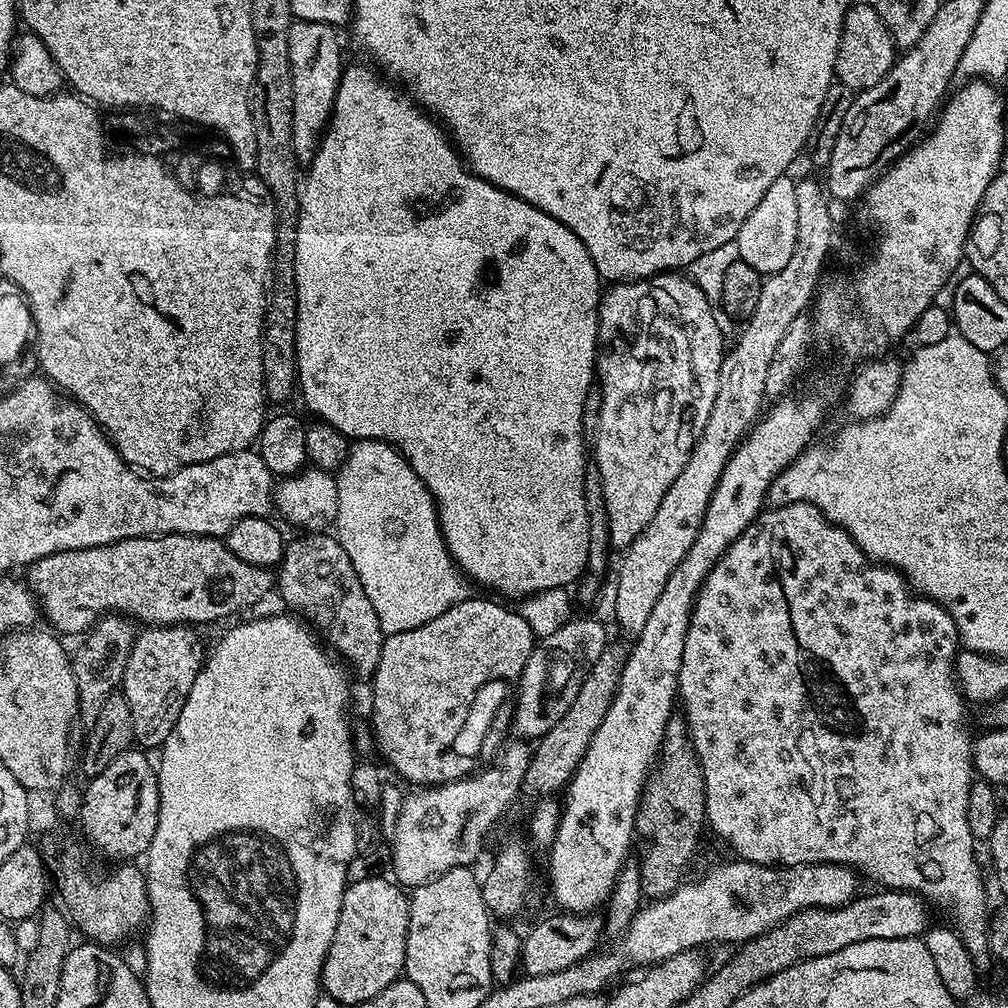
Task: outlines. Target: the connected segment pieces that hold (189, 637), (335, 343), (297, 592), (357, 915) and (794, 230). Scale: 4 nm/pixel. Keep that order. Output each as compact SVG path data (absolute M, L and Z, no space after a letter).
M148 626L132 644L122 691L130 706L132 735L141 749L159 749L174 730L178 714L182 714L190 686L194 686L194 678L202 667L202 656L196 653L196 632L192 626Z
M352 64L340 73L340 85L336 91L336 101L332 107L332 119L328 126L320 148L312 163L307 165L308 177L303 177L300 193L300 221L296 227L296 370L298 373L298 392L304 395L304 404L313 412L313 417L338 431L353 441L383 440L391 444L422 478L426 490L430 490L432 499L436 502L436 515L440 517L440 532L448 547L448 552L456 562L456 567L464 573L473 585L481 584L484 588L493 588L504 596L523 598L536 592L545 592L554 586L572 586L577 583L572 572L583 577L587 564L588 516L586 512L586 496L583 494L583 476L586 458L584 458L583 403L586 400L588 388L594 383L596 367L596 349L598 347L598 309L602 295L602 281L596 272L594 262L582 246L579 238L570 232L566 226L555 223L538 210L530 202L518 198L514 194L496 188L489 180L482 179L466 167L459 151L454 147L449 133L427 111L421 110L411 95L405 94L395 83L376 80L378 72L375 67L364 64Z
M312 532L304 538L292 539L285 545L284 556L276 572L276 592L293 613L301 614L314 628L326 635L327 642L346 660L345 665L364 678L371 677L381 658L385 634L378 621L378 614L370 603L361 580L358 578L350 556L339 539L326 532Z
M379 874L347 885L338 914L338 926L330 942L330 950L324 959L322 988L343 1006L358 1006L386 990L395 980L401 979L406 958L408 937L408 896L401 885L391 879L383 880Z
M791 175L780 176L762 194L762 202L750 210L746 222L742 222L742 230L738 230L735 241L738 246L740 259L746 262L746 266L754 266L761 277L772 276L786 262L790 262L790 254L794 254L794 242L798 242L798 201L794 190L796 180Z

